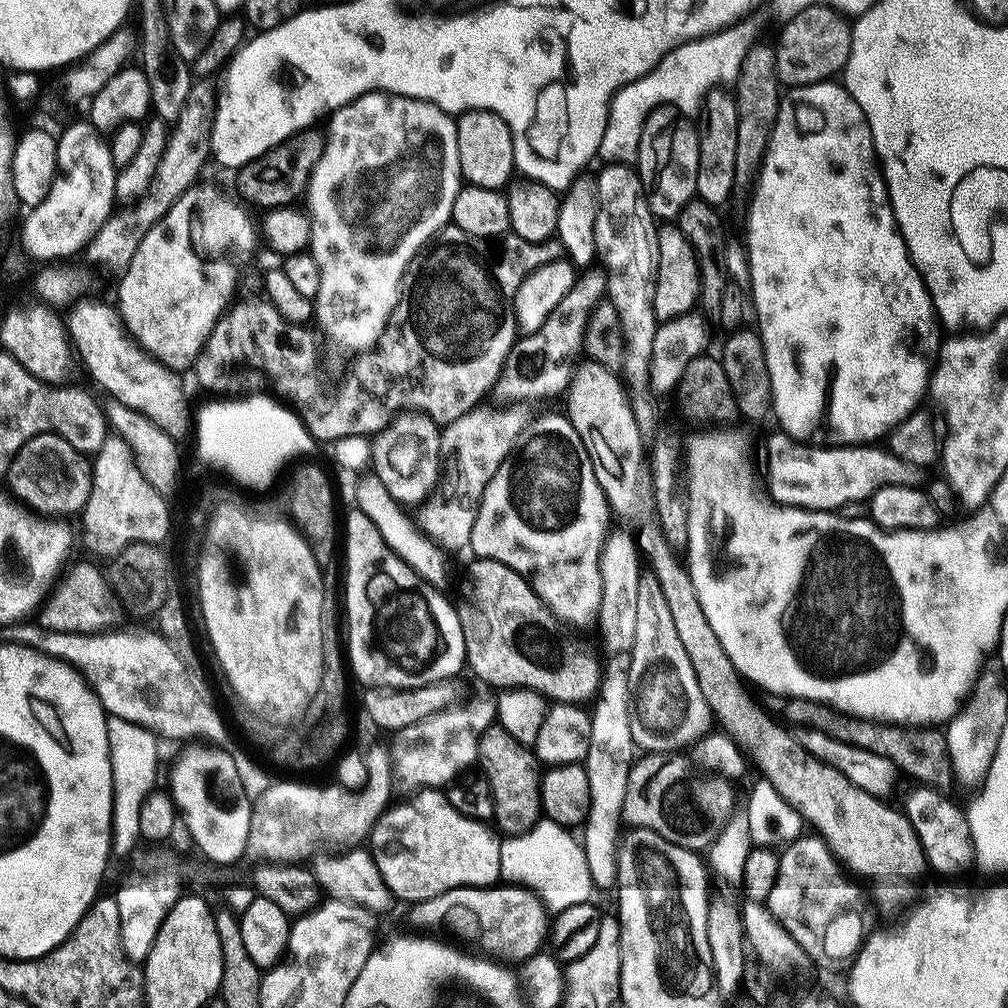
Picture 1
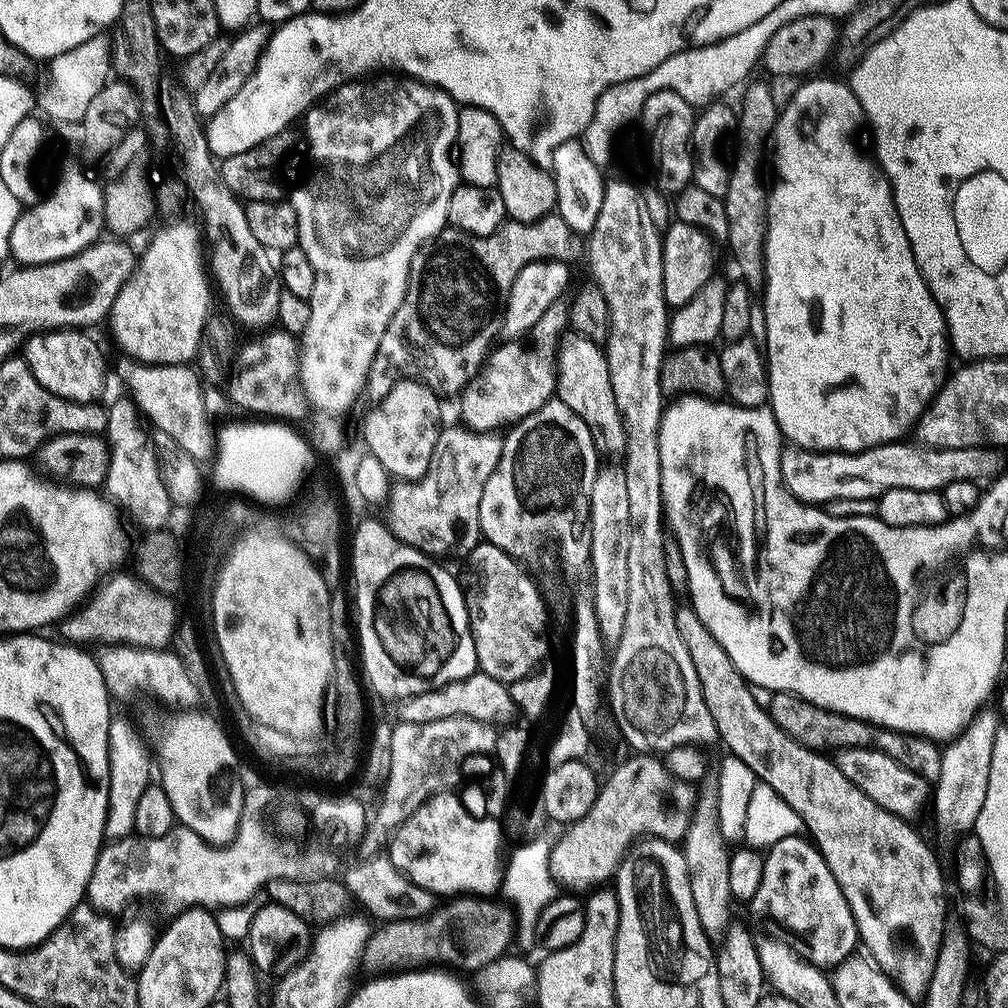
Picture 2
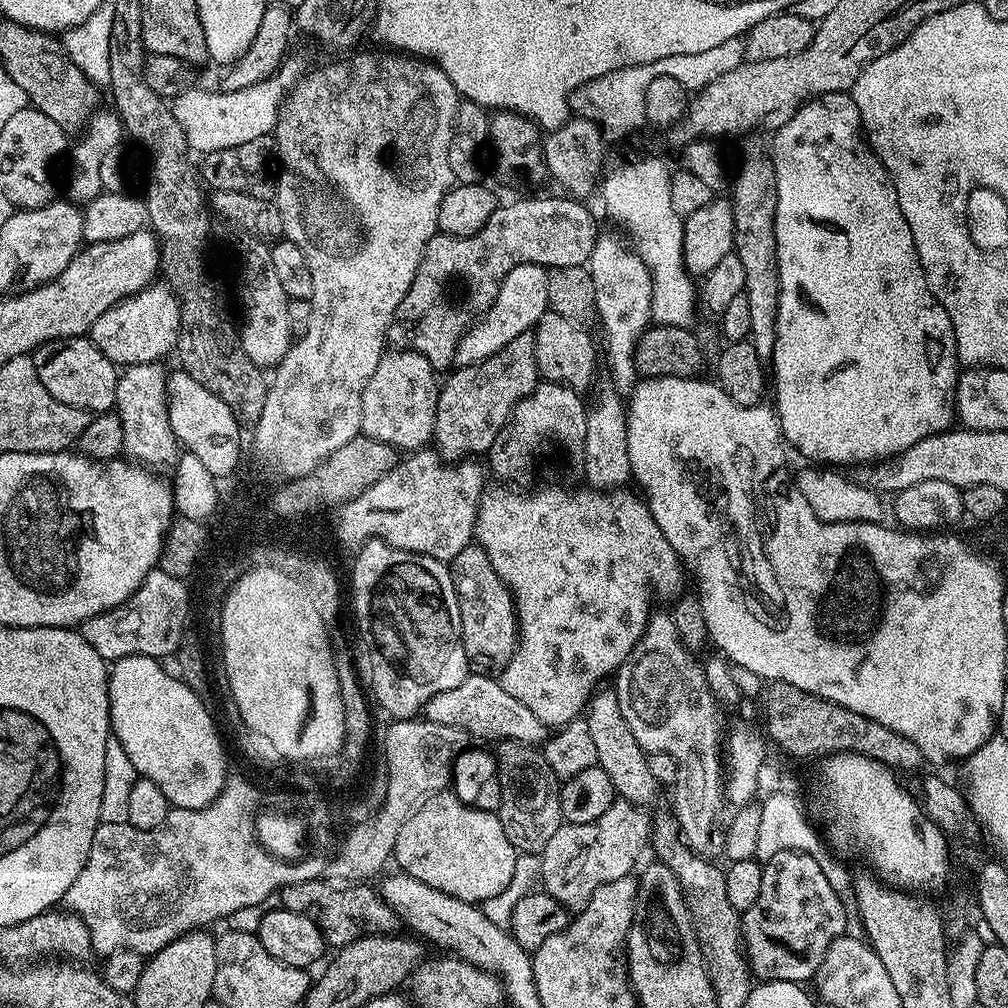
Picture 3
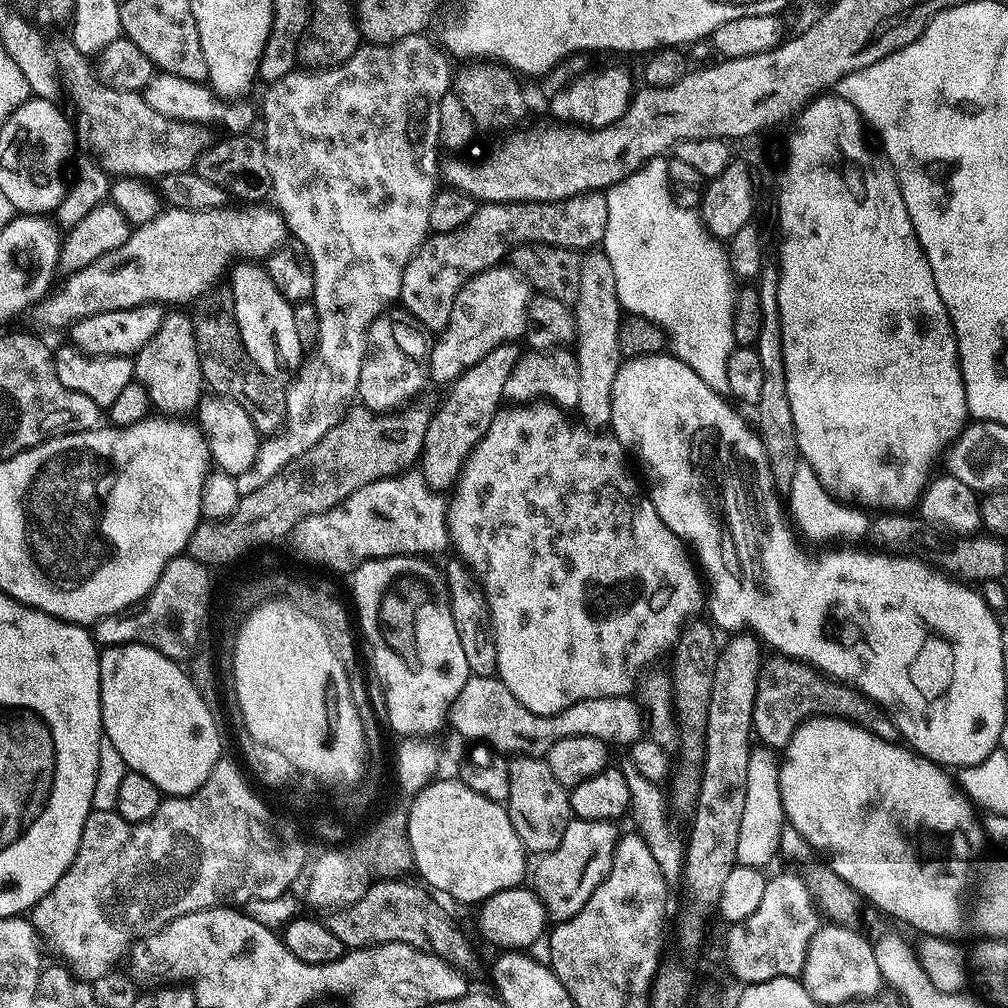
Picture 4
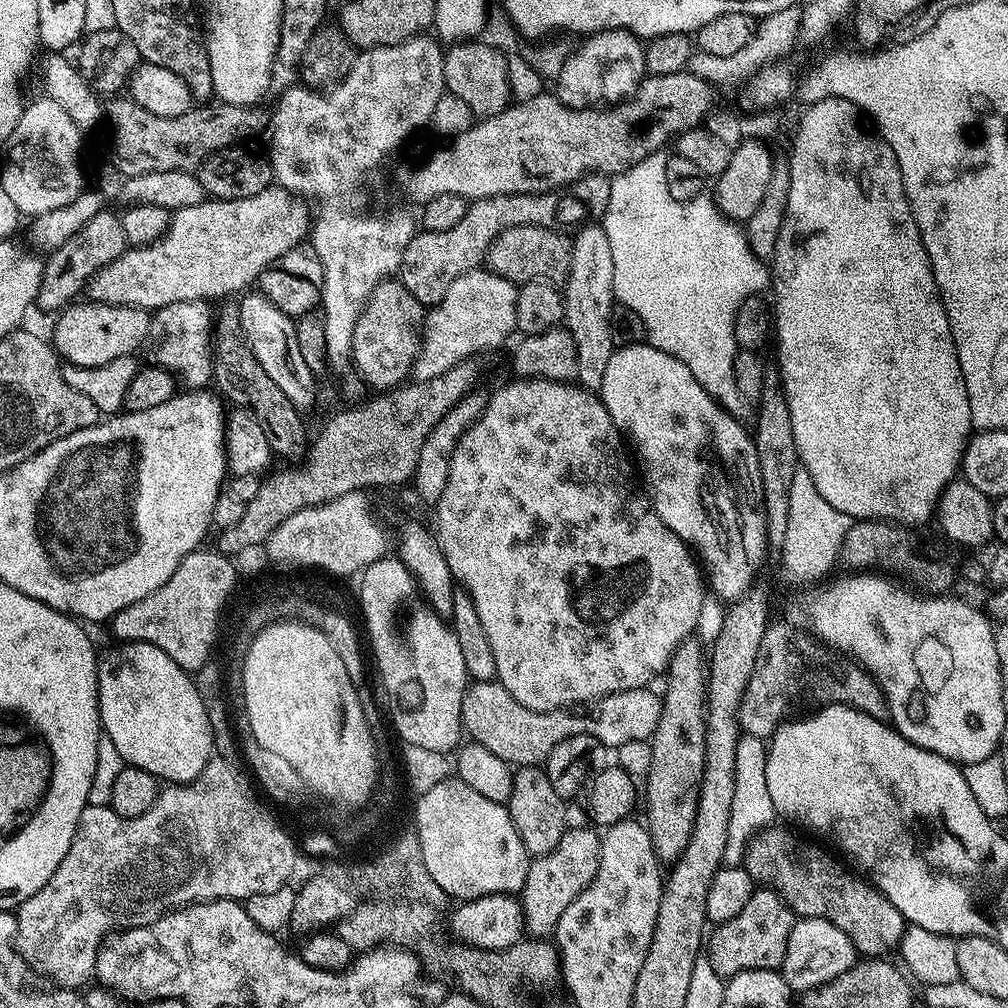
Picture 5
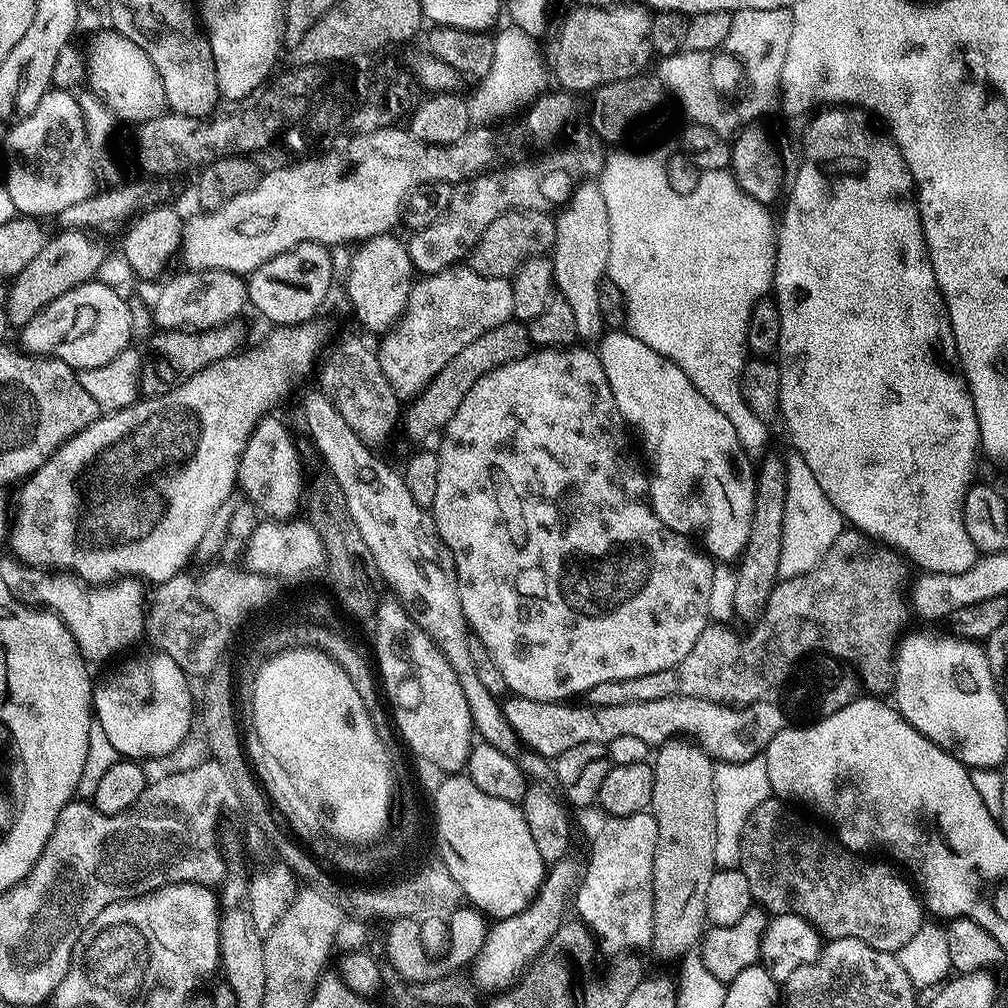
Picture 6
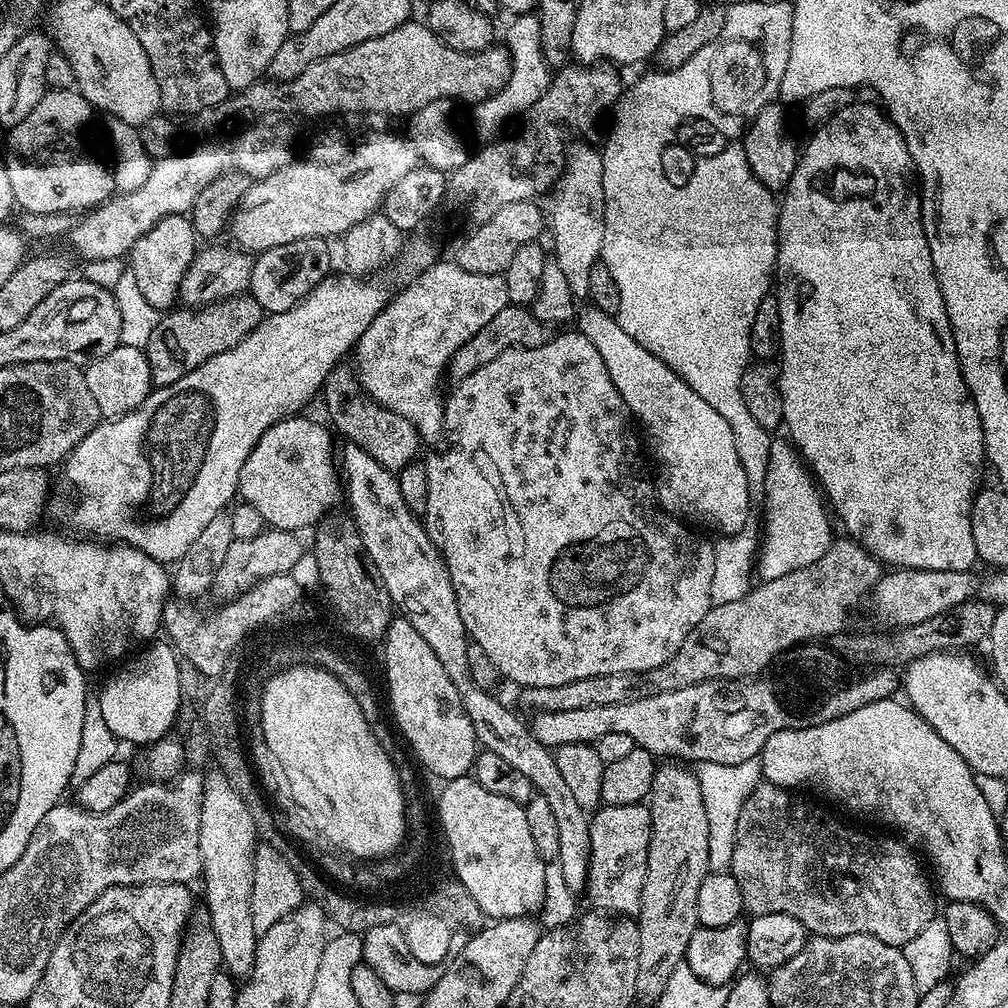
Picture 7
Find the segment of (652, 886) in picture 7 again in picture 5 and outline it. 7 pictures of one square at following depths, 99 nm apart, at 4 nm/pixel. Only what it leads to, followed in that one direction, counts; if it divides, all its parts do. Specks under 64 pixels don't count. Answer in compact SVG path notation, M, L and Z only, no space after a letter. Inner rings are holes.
M689 638L684 640L678 650L674 650L674 654L670 658L666 669L666 677L668 676L668 689L662 692L662 703L660 706L660 717L656 723L656 729L651 738L652 746L652 765L646 777L646 783L643 785L642 796L648 799L648 820L646 819L646 827L648 833L652 835L652 845L656 851L656 859L661 862L675 862L680 859L682 853L686 850L686 846L690 842L690 836L694 830L694 820L696 811L698 810L698 798L700 797L700 787L702 786L702 774L704 773L704 739L706 738L706 730L704 729L704 721L706 719L706 697L708 695L708 656L706 655L705 645L701 644L699 639Z

